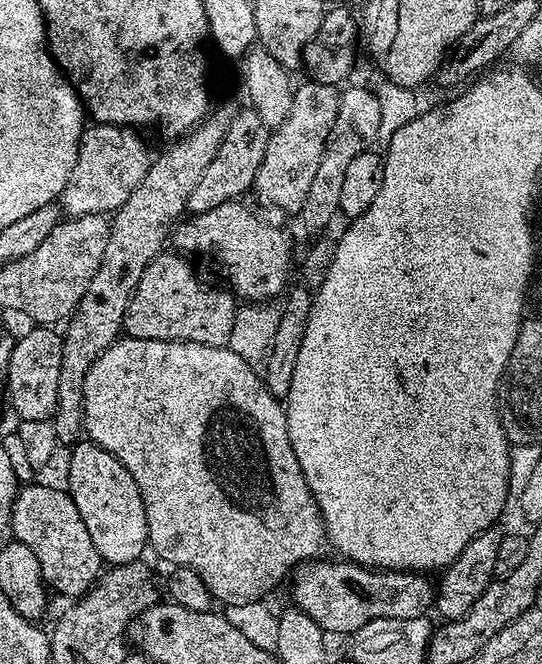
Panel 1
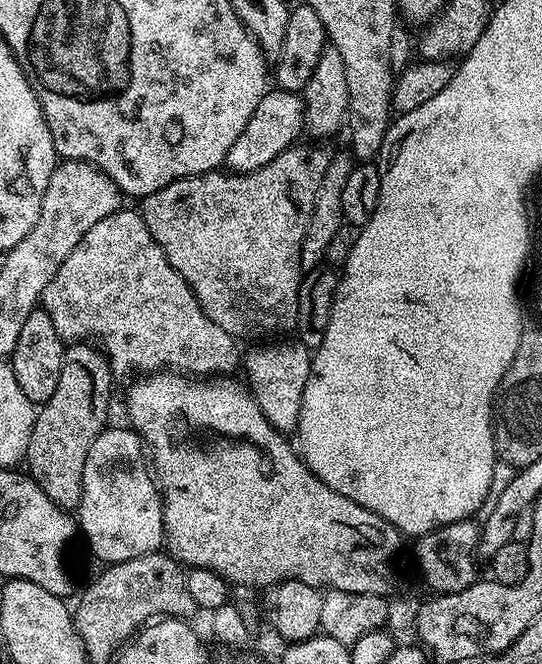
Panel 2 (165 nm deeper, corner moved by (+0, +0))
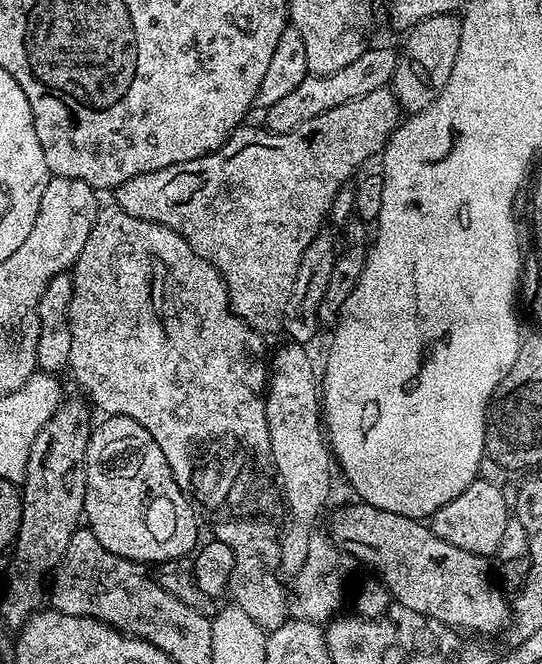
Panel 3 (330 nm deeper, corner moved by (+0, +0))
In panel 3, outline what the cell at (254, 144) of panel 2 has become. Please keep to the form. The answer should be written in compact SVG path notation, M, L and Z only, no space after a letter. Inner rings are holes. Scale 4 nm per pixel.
M372 46L362 54L362 58L350 62L350 66L345 66L343 70L333 72L331 76L313 76L310 74L291 94L285 94L280 101L274 102L274 106L270 106L266 110L266 116L268 116L267 131L286 134L290 130L298 130L298 126L302 126L302 122L310 122L310 118L318 118L318 114L326 114L326 110L334 110L334 106L342 106L342 102L362 98L362 94L370 94L370 90L378 90L391 85L392 75L396 72L397 59L398 56L395 51L391 52L388 48Z

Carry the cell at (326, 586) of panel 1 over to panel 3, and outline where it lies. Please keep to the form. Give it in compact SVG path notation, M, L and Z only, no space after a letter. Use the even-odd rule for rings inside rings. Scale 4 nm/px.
M477 478L473 484L466 486L454 502L446 502L442 510L438 510L430 518L430 527L438 538L450 542L450 546L458 546L458 550L470 550L470 554L478 554L485 558L499 553L502 533L510 519L510 500L504 497L504 488L494 486L494 482L486 482Z

